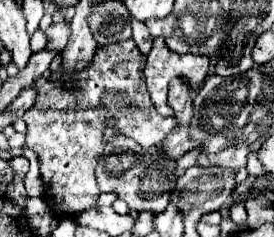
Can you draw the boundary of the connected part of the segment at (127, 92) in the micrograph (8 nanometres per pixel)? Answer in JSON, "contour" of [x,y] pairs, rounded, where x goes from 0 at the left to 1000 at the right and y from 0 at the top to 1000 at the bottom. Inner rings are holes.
{"contour":[[[489,169],[365,186],[336,262],[277,321],[277,338],[292,346],[277,388],[219,388],[212,371],[204,422],[234,430],[226,447],[201,439],[172,405],[175,392],[161,388],[215,367],[234,321],[208,342],[150,329],[150,388],[139,388],[117,456],[153,473],[139,473],[131,498],[88,489],[88,515],[102,532],[95,616],[139,641],[139,667],[153,684],[153,768],[168,793],[161,844],[182,861],[190,895],[212,920],[277,911],[299,886],[350,869],[365,802],[343,717],[387,612],[387,582],[372,574],[387,523],[416,523],[416,540],[431,540],[431,565],[489,582],[526,624],[584,608],[642,532],[635,494],[595,494],[569,473],[533,388],[526,278],[533,236],[504,211]]]}

